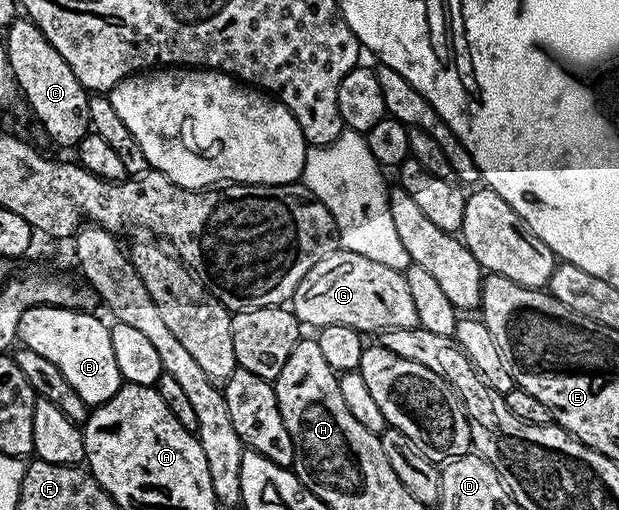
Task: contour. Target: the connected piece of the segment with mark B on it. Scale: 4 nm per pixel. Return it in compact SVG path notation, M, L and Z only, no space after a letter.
M29 307L23 317L19 317L17 322L17 338L27 349L39 353L39 357L47 357L63 377L67 377L67 382L71 384L71 389L83 397L83 401L90 405L105 403L123 385L119 365L115 365L115 349L111 349L111 333L107 323L101 319L96 319L96 314L88 311L72 311L66 307Z

